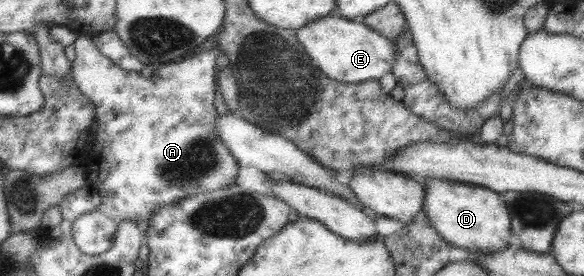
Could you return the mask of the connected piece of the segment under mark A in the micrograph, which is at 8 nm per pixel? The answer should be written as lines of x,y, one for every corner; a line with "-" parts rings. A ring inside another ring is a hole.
87,35
76,37
75,60
71,65
71,78
89,102
95,107
97,131
95,145
91,151
91,163
87,165
87,181
95,183
102,197
97,209
78,217
72,225
72,236
77,247
87,255
99,255
107,251
116,238
122,221
134,221
147,227
156,209
191,197
196,193
213,193
227,189
239,176
238,161
215,132
215,122
220,116
215,109
216,77
219,68
217,58
221,50
196,51
180,63
165,65
153,72
149,79
139,72
127,72
111,59
103,56
92,38

